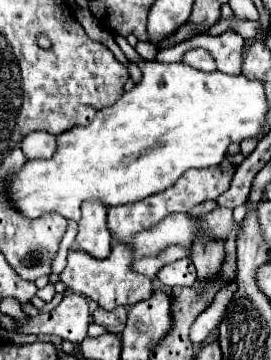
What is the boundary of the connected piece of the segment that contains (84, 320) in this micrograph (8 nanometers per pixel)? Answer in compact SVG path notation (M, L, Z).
M66 294L62 302L48 314L38 314L30 318L26 324L16 322L18 334L54 334L62 340L70 340L74 344L80 344L86 338L86 330L90 324L90 310L88 302L80 294Z

